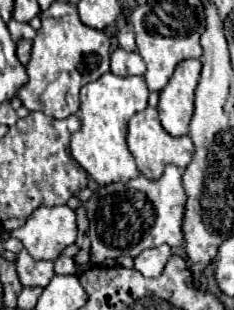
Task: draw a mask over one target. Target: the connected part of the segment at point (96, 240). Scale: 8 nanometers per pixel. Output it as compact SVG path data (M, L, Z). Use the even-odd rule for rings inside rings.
M166 165L164 177L150 181L144 175L126 183L110 183L98 187L86 201L90 221L90 265L100 265L106 259L138 257L142 251L168 243L182 245L182 209L186 193L182 189L182 173L176 165Z

